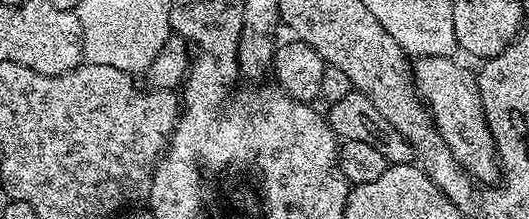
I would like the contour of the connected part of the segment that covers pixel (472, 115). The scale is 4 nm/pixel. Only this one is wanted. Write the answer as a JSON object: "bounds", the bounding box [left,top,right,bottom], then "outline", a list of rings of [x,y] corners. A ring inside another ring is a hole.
{"bounds":[414,56,500,184],"outline":[[[441,56],[414,59],[415,88],[419,91],[423,105],[430,112],[437,132],[441,132],[441,140],[445,140],[453,156],[457,156],[457,164],[461,164],[464,172],[470,174],[476,183],[491,184],[500,177],[499,157],[495,151],[493,132],[489,132],[489,124],[485,120],[485,108],[479,95],[479,80],[472,71],[470,74],[455,61],[454,57]]]}

